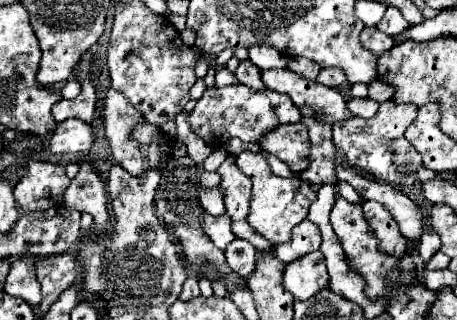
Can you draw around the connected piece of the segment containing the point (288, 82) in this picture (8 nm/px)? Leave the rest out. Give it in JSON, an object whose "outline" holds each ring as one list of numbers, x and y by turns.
{"outline":[[290,69,262,71,262,79,268,89,290,95,300,113,306,117,314,117,324,123,336,123,352,117,352,113,348,113,346,99,336,89,308,81]]}

